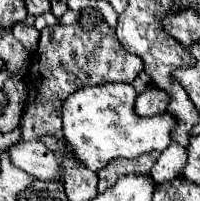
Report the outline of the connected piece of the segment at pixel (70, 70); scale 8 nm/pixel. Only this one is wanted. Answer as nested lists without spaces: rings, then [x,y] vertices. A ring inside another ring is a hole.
[[[106,22],[82,30],[78,24],[72,26],[52,26],[40,32],[40,44],[32,54],[30,62],[30,76],[32,84],[28,92],[36,92],[28,96],[24,114],[22,114],[22,140],[38,140],[42,134],[52,134],[60,140],[62,136],[62,102],[76,90],[88,84],[106,84],[106,82],[122,82],[128,78],[132,82],[138,72],[144,68],[142,60],[122,48],[116,34],[110,30]]]

